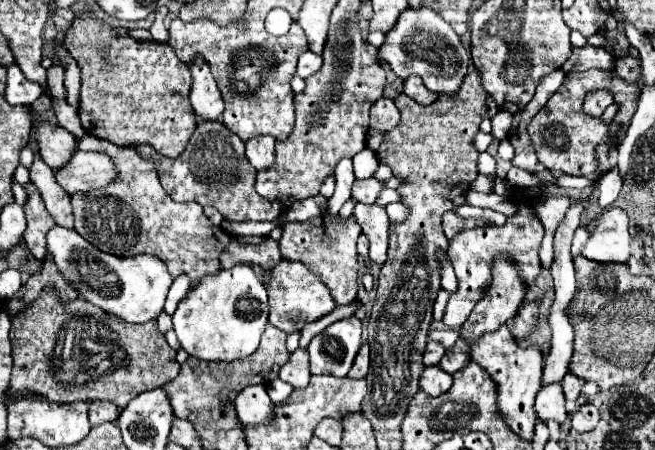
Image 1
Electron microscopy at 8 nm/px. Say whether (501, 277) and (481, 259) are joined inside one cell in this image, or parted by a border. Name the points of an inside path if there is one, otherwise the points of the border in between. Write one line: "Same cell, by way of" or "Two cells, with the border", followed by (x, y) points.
Two cells, with the border (483, 298), (488, 285), (492, 282), (492, 265), (499, 254), (505, 254), (506, 257), (513, 258), (520, 279), (523, 279), (525, 286), (527, 286)

